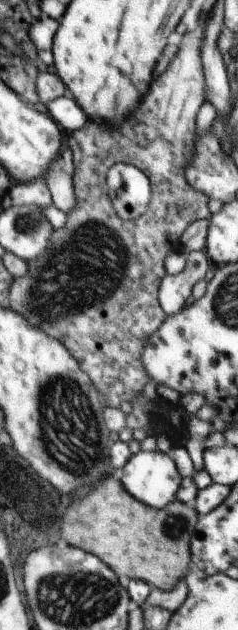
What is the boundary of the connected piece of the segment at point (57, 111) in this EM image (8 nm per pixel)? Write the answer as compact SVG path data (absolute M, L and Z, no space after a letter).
M69 94L53 99L46 104L46 109L48 109L48 116L60 125L62 131L69 133L82 129L89 120L73 96Z

